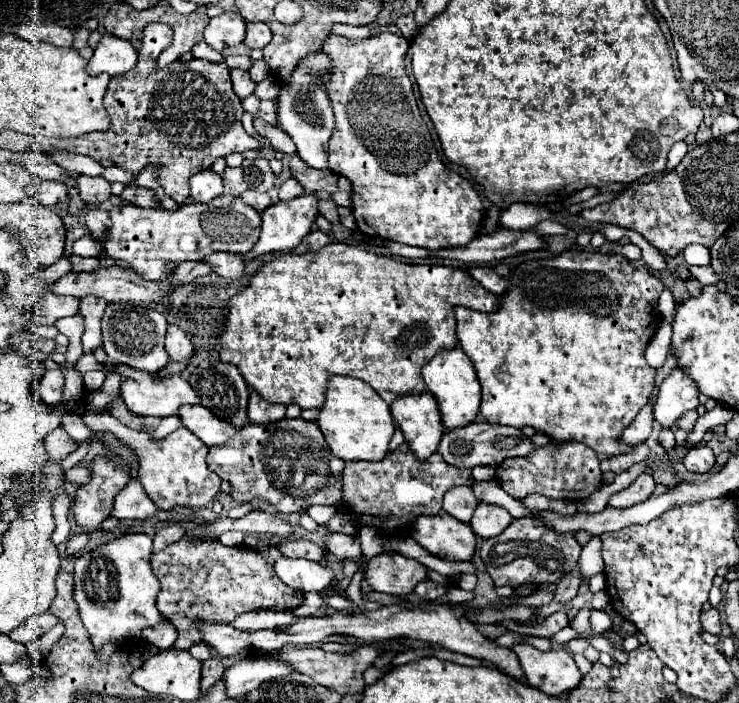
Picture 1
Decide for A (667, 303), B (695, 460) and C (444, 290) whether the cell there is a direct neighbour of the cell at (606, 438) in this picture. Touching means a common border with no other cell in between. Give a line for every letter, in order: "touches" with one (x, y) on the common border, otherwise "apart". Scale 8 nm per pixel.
A: touches (657, 303)
B: apart
C: touches (470, 308)

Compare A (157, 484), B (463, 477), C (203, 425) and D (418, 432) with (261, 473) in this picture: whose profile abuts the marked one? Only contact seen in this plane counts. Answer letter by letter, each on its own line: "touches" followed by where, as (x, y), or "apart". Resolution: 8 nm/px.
A: touches (211, 468)
B: touches (341, 483)
C: touches (226, 441)
D: apart

